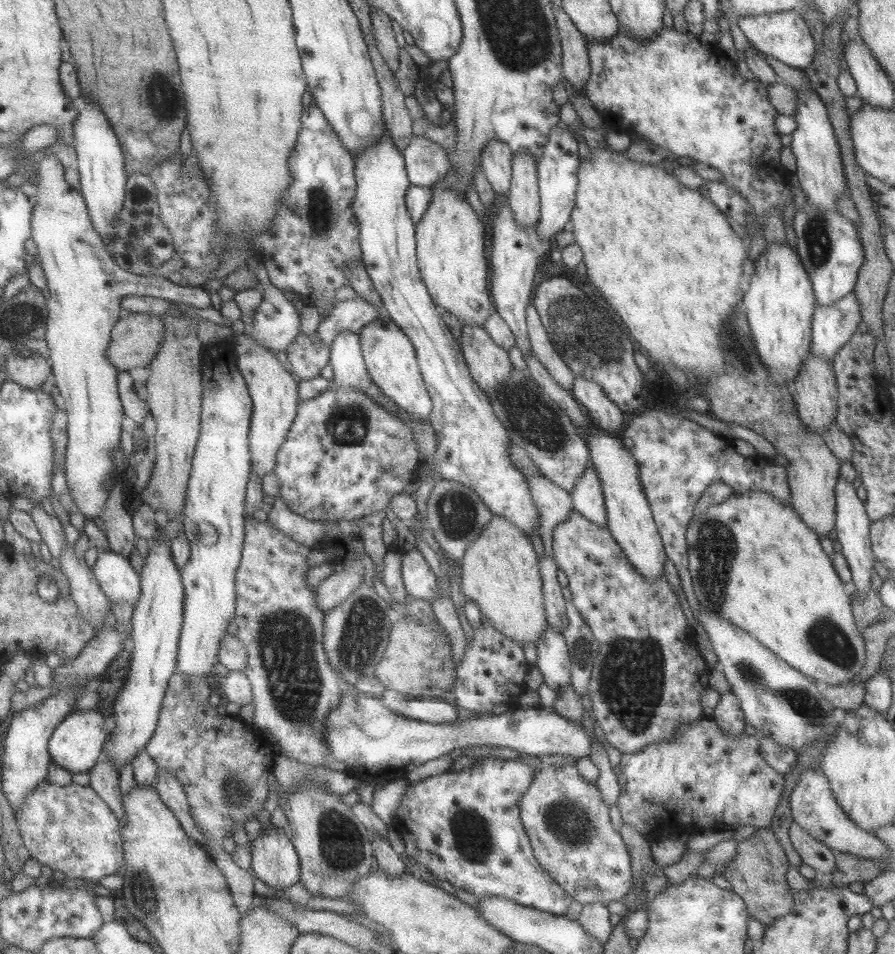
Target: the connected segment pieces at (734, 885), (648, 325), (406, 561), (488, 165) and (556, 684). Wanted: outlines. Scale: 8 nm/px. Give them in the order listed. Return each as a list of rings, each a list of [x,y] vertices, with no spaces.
[[[769,827],[757,829],[753,836],[736,844],[735,856],[726,864],[721,877],[731,885],[730,892],[744,902],[747,917],[753,917],[755,921],[767,927],[773,919],[789,914],[793,907],[793,891],[785,878],[788,859]]]
[[[603,144],[602,149],[591,149],[585,159],[581,161],[576,172],[577,184],[575,191],[575,204],[570,212],[570,221],[572,224],[572,233],[574,243],[580,246],[582,252],[582,261],[586,266],[586,276],[591,284],[603,295],[603,298],[611,304],[614,312],[619,316],[619,320],[625,323],[630,338],[636,345],[639,344],[643,354],[647,355],[652,365],[657,364],[671,365],[682,373],[692,374],[695,377],[706,380],[711,375],[721,375],[725,373],[725,362],[723,352],[719,348],[719,332],[725,324],[725,320],[731,316],[733,308],[736,308],[742,301],[744,292],[739,289],[741,284],[741,264],[745,260],[745,244],[741,238],[729,227],[723,213],[716,206],[705,199],[699,190],[691,190],[677,182],[672,174],[666,173],[658,165],[645,165],[629,161],[623,157],[622,152],[613,151],[607,145]]]
[[[417,549],[400,551],[400,555],[401,582],[405,586],[406,594],[431,604],[439,591],[434,571]]]
[[[490,140],[480,156],[480,169],[486,176],[494,194],[508,194],[514,154],[500,140]]]
[[[548,624],[535,643],[536,663],[543,682],[555,693],[570,686],[571,665],[564,636],[555,632]]]

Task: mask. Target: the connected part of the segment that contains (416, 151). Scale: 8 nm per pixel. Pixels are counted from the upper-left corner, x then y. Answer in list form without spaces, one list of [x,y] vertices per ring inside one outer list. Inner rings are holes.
[[[414,135],[400,152],[409,184],[432,187],[449,169],[446,151],[433,140]]]

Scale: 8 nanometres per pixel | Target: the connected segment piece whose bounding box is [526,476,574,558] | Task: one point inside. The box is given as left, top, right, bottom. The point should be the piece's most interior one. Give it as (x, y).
(553, 504)

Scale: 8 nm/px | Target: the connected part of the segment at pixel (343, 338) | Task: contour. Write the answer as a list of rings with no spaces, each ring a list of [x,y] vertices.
[[[344,330],[335,336],[329,346],[329,350],[330,357],[328,364],[331,368],[333,368],[333,378],[329,381],[327,389],[331,389],[331,386],[351,386],[351,389],[357,389],[357,391],[361,391],[363,393],[370,393],[371,380],[363,362],[359,335],[354,332]]]

